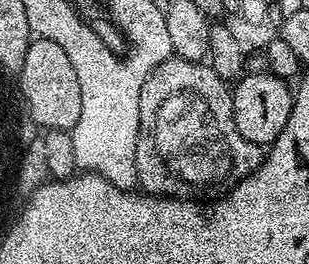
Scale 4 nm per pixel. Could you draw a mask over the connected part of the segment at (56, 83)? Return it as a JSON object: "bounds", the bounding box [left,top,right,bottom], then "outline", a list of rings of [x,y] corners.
{"bounds":[19,37,83,131],"outline":[[[34,37],[27,48],[19,78],[25,108],[36,125],[45,130],[72,131],[79,120],[79,112],[83,112],[83,96],[79,92],[79,76],[67,52],[51,40]]]}

